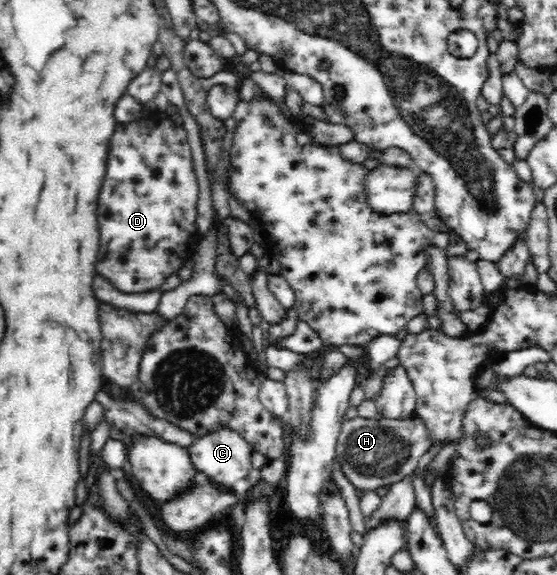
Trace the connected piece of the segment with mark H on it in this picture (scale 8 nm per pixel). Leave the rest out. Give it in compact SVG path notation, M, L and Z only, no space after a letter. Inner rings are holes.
M412 416L406 420L391 420L381 418L381 420L367 420L367 418L353 418L342 424L340 436L336 442L336 458L341 463L341 469L345 477L351 481L353 486L359 490L374 491L378 487L389 487L399 480L403 480L405 476L411 475L417 470L417 462L419 458L431 448L432 440L430 432L427 430L423 420Z

